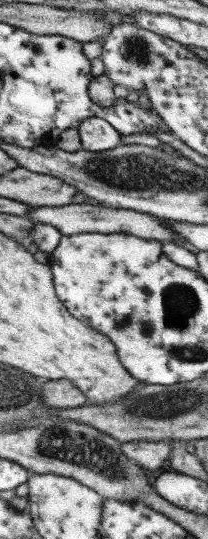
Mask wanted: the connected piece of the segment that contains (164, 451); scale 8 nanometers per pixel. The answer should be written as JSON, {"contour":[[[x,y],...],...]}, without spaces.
{"contour":[[[134,440],[121,444],[122,453],[138,465],[151,470],[158,469],[172,451],[169,440]]]}

